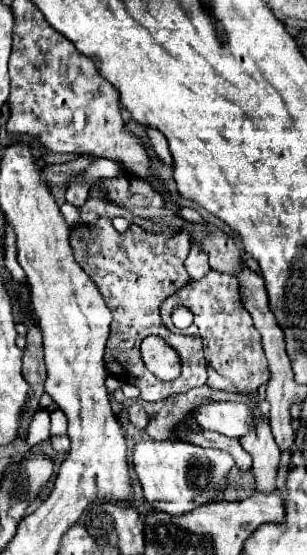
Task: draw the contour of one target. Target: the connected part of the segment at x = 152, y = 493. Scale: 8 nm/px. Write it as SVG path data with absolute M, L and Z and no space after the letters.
M142 441L134 447L132 463L144 489L144 499L154 511L164 511L172 517L186 515L196 507L208 505L216 499L220 483L226 481L234 467L232 457L224 451L202 449L184 441Z

